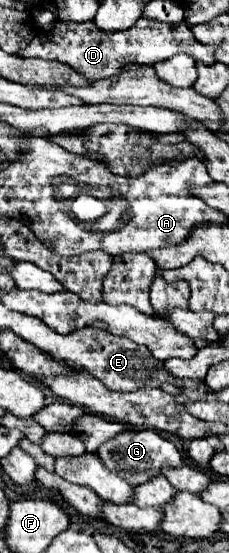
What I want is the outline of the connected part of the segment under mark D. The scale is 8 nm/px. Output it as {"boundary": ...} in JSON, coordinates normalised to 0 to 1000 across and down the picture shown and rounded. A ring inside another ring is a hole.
{"boundary":[[[607,34],[581,49],[546,56],[502,60],[450,60],[424,56],[424,45],[406,38],[380,42],[319,42],[319,38],[249,38],[231,52],[205,60],[179,60],[179,67],[153,67],[109,89],[92,89],[83,103],[179,103],[179,107],[240,107],[284,118],[301,118],[319,128],[354,132],[380,143],[459,143],[476,136],[511,136],[546,114],[590,118],[668,118],[686,110],[738,107],[773,96],[817,96],[852,103],[852,110],[878,110],[895,118],[921,118],[930,96],[878,78],[843,71],[843,60],[825,56],[825,45],[808,38],[790,42],[703,42],[668,34]]]}

